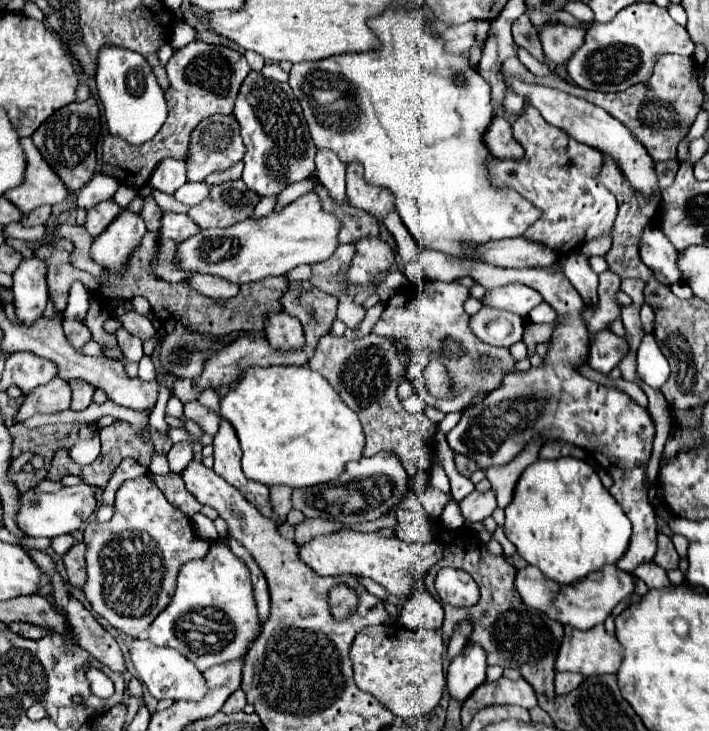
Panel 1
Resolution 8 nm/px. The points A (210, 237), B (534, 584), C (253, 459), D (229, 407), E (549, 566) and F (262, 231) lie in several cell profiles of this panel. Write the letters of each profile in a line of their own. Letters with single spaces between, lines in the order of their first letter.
A F
B
C D
E

